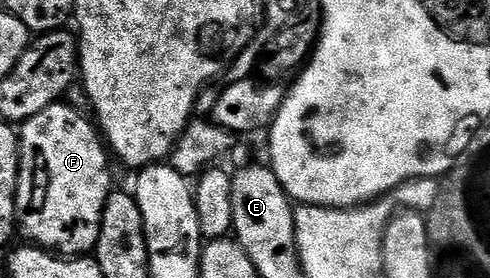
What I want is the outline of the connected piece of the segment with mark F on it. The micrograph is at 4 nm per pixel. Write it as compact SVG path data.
M59 101L28 117L18 131L16 227L27 244L59 257L82 257L97 248L104 205L112 190L108 148L97 126L87 119Z

